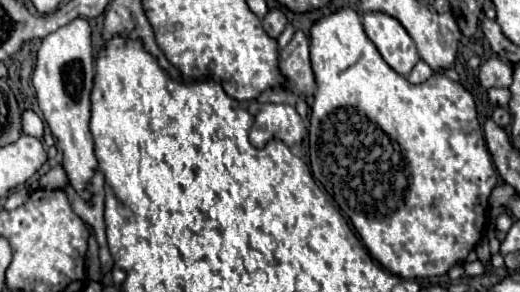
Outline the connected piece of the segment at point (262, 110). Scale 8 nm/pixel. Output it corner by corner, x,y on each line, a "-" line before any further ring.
253,100
249,112
255,118
249,140
257,148
263,148
269,140
281,140
293,146
305,136
305,124
289,104
259,104

